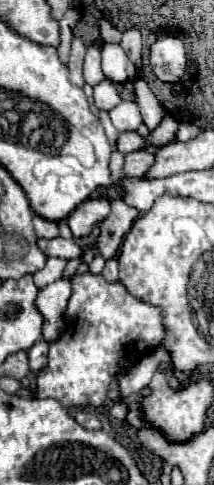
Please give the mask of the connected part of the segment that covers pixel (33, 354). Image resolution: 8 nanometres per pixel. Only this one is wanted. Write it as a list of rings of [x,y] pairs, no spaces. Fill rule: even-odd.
[[[39,340],[31,350],[29,350],[29,368],[33,372],[39,372],[47,366],[47,352],[49,352],[49,344],[45,340]]]

